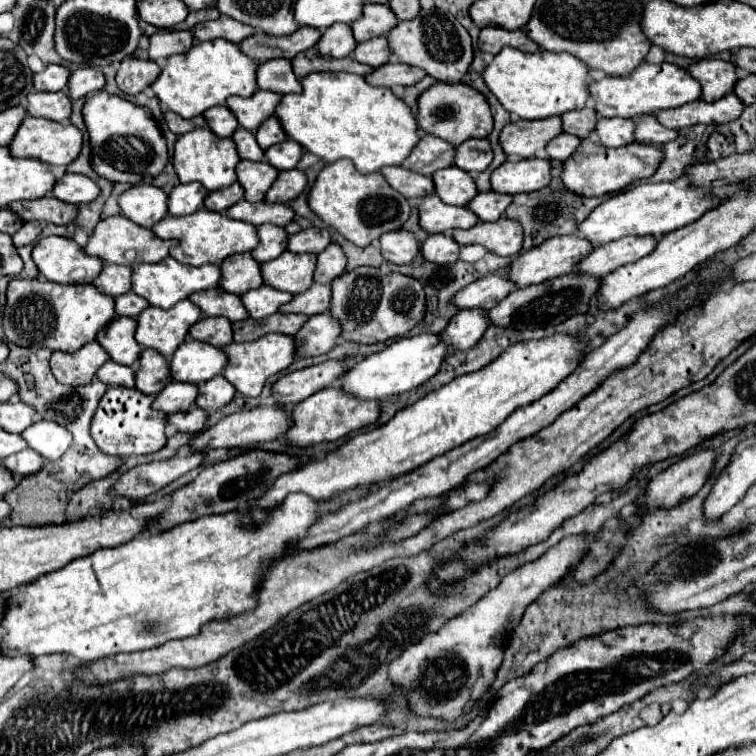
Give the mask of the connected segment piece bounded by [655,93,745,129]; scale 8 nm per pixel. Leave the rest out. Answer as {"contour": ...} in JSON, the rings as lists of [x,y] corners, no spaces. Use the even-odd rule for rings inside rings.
{"contour":[[[729,93],[719,101],[713,103],[705,103],[703,99],[675,107],[675,109],[665,109],[659,111],[655,117],[659,119],[661,125],[669,127],[669,129],[681,129],[681,127],[689,127],[689,125],[697,125],[697,123],[731,123],[733,119],[737,119],[741,115],[741,111],[745,109],[745,105],[741,105],[741,99],[737,99],[737,95]]]}

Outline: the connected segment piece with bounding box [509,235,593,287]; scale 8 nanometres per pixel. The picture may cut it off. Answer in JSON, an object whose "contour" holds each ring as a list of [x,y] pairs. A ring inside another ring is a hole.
{"contour":[[[561,235],[547,239],[539,247],[515,257],[509,267],[509,277],[519,285],[543,283],[553,277],[561,277],[573,271],[573,267],[593,251],[593,245],[579,235]]]}

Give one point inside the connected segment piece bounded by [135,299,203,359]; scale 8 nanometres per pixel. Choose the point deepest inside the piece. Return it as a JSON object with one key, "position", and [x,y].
{"position":[163,330]}

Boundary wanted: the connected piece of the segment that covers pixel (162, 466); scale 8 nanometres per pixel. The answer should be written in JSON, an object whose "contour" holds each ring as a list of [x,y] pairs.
{"contour":[[[195,451],[189,455],[175,455],[171,459],[137,465],[119,477],[119,481],[113,485],[111,493],[123,495],[131,501],[141,501],[141,499],[149,497],[151,493],[163,489],[165,485],[173,483],[181,475],[189,473],[191,469],[199,467],[205,461],[205,457],[207,457],[207,453]]]}

